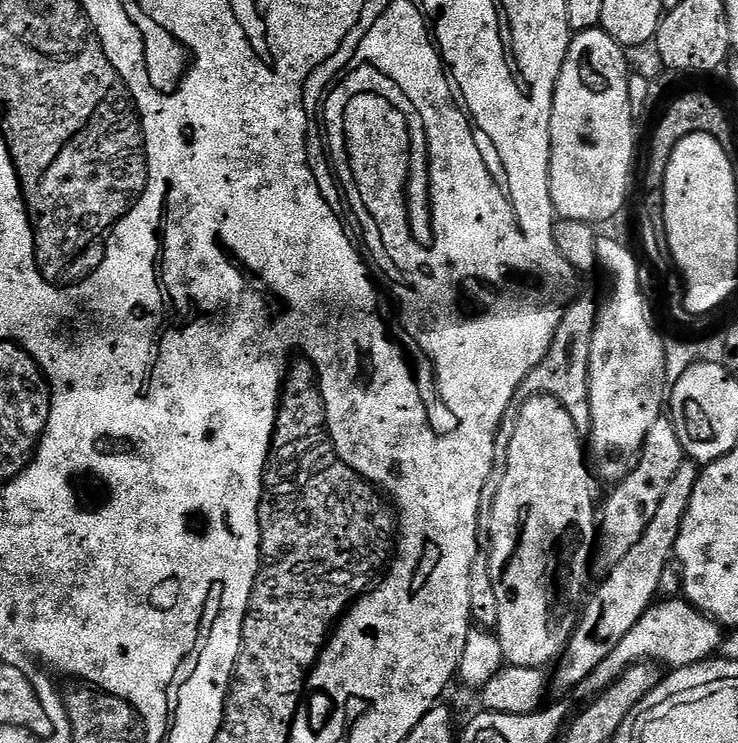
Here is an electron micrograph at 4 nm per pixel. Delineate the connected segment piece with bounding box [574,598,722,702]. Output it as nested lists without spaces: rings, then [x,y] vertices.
[[[666,598],[660,603],[648,608],[646,614],[642,614],[642,618],[634,626],[634,630],[630,630],[630,634],[626,634],[626,638],[622,638],[622,642],[618,642],[618,646],[614,646],[613,652],[594,669],[594,674],[587,676],[575,688],[574,696],[584,700],[583,702],[595,700],[601,692],[605,692],[634,664],[651,662],[657,666],[663,666],[665,669],[668,667],[668,670],[689,668],[695,664],[705,663],[721,651],[722,630],[715,621],[708,619],[703,613],[697,612],[691,604],[682,598]]]

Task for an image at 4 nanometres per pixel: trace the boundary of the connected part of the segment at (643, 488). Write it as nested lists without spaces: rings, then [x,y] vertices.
[[[662,418],[650,426],[650,434],[646,434],[640,455],[630,474],[615,485],[616,488],[602,504],[602,515],[598,520],[598,539],[594,545],[594,564],[603,570],[611,570],[618,566],[635,543],[642,538],[646,526],[650,526],[650,518],[658,511],[658,502],[662,502],[664,491],[670,487],[674,474],[678,474],[678,466],[686,462],[684,451],[678,442],[678,436],[672,426],[671,419]]]

